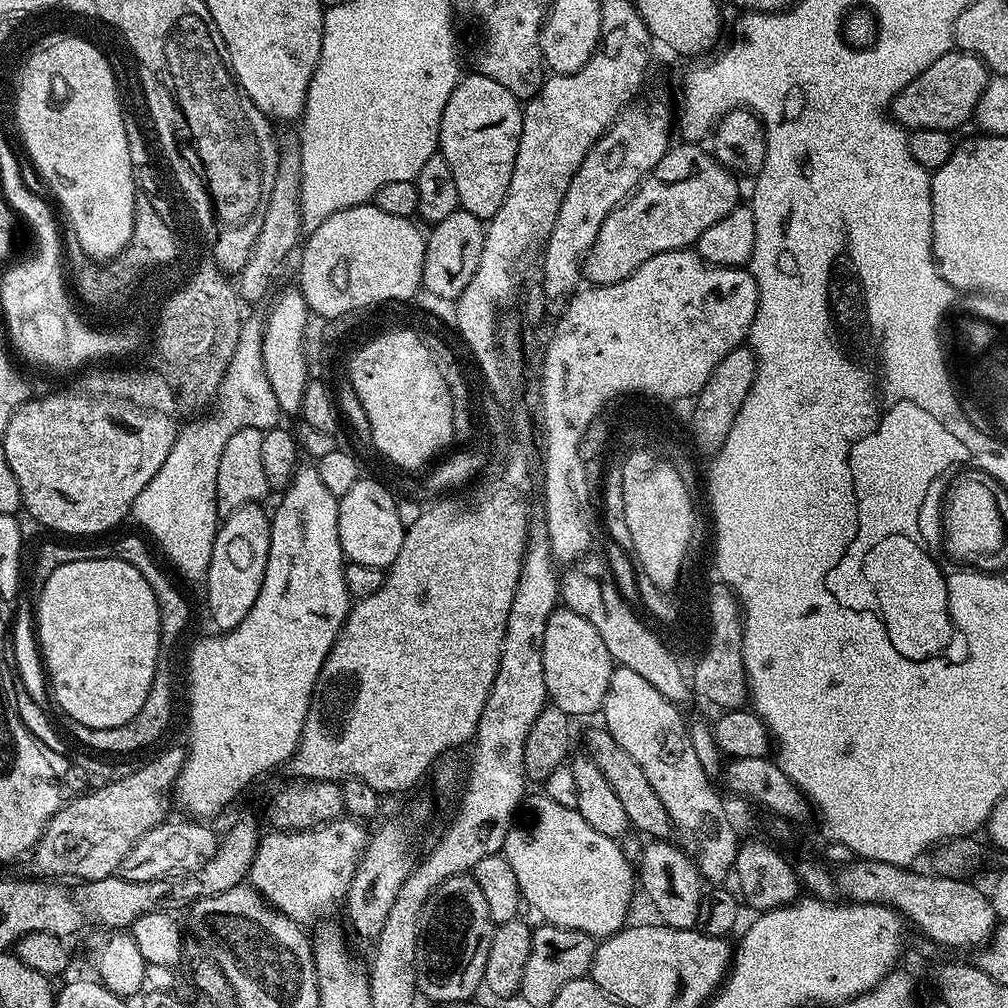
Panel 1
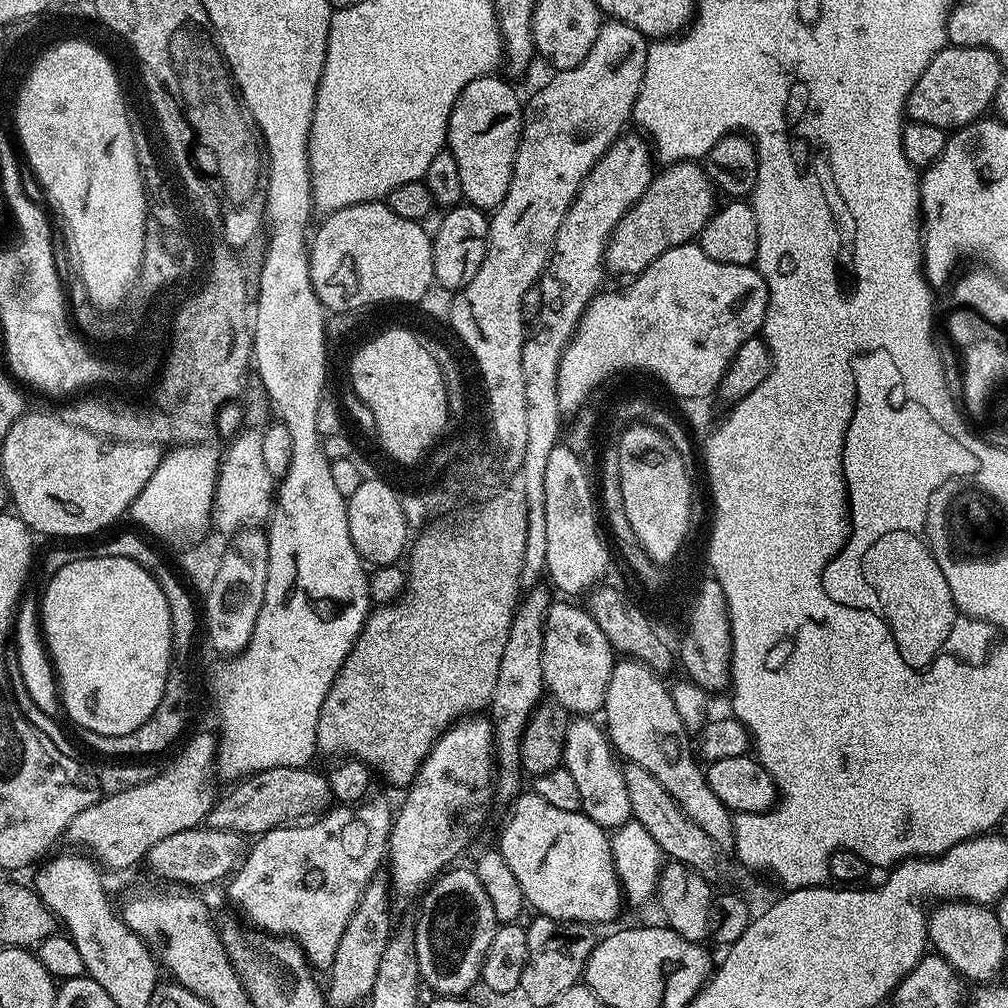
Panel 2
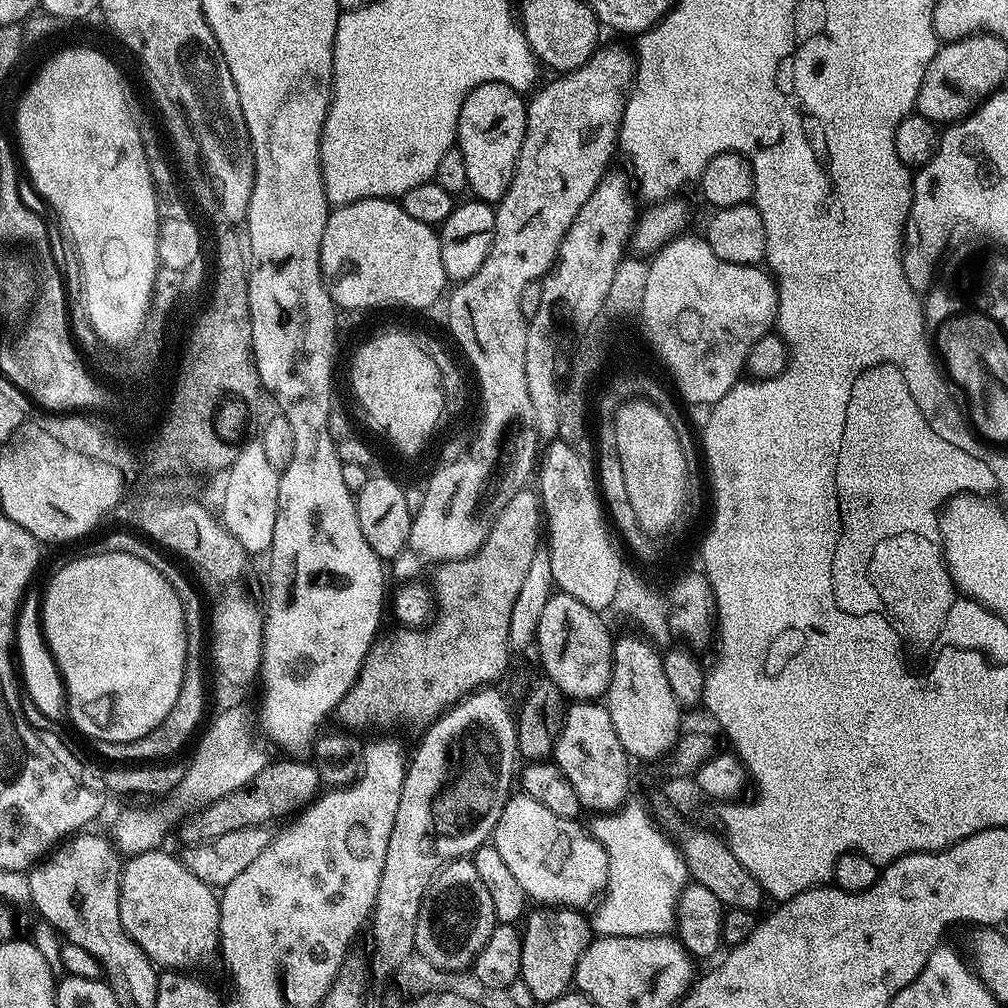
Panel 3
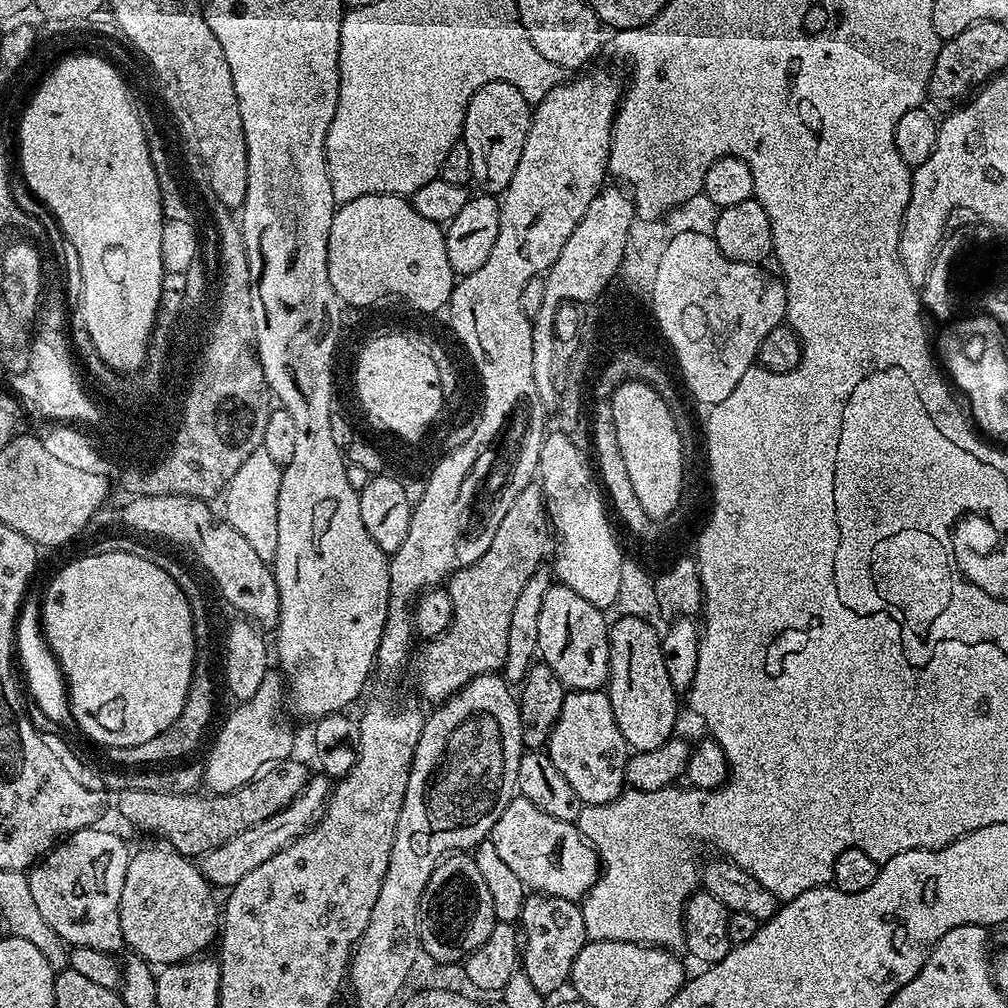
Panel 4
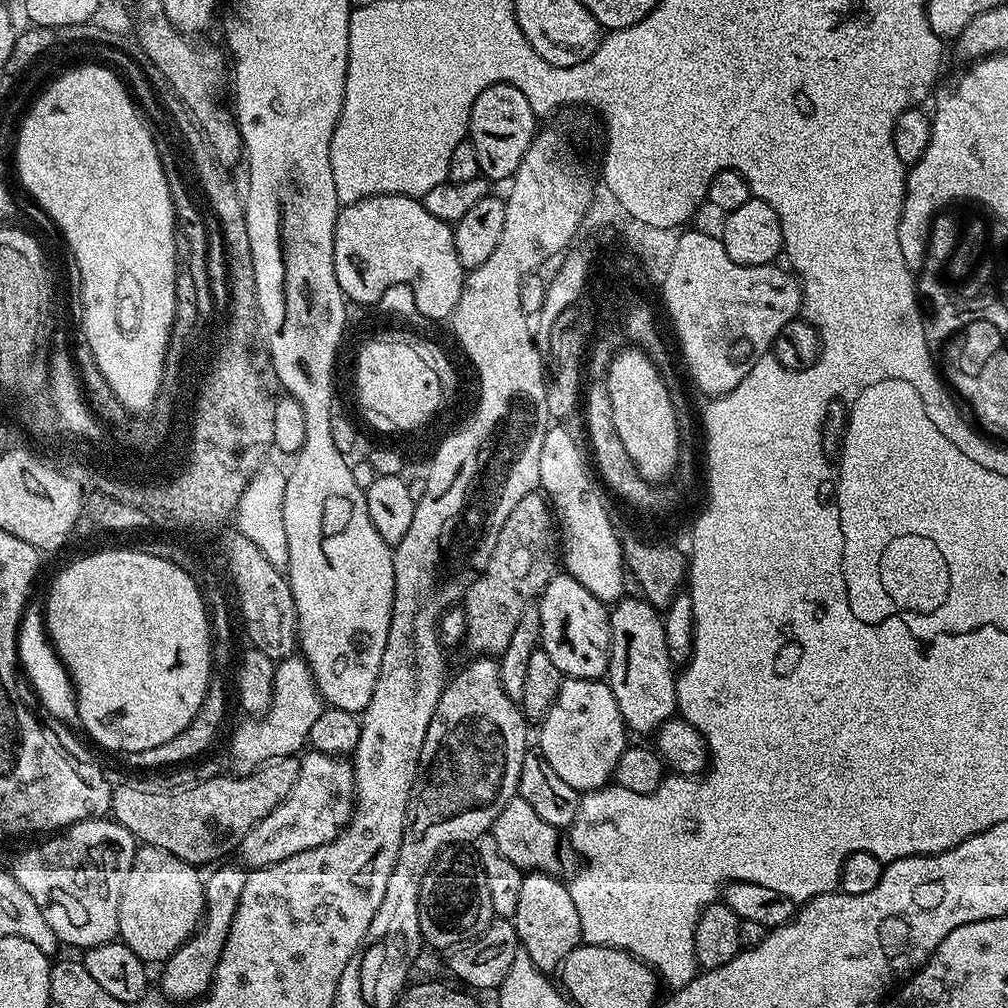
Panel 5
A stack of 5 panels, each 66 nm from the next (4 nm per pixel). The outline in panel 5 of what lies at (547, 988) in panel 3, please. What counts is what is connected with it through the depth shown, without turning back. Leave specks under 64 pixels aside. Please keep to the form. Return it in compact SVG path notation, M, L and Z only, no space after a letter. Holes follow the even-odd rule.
M529 871L522 878L522 890L518 893L518 910L514 917L520 947L530 954L537 970L552 974L564 963L564 959L582 942L582 922L578 918L578 906L570 898L567 883L555 880L547 872Z

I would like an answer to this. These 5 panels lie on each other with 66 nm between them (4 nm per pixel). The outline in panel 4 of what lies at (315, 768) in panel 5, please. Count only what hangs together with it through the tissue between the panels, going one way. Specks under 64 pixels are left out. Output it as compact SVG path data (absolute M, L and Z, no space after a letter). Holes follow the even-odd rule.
M323 774L313 775L296 800L285 806L278 814L266 818L266 822L258 822L258 826L250 826L242 830L242 834L234 834L234 838L230 838L230 842L222 842L222 846L209 848L199 861L200 873L217 889L231 889L233 884L246 878L250 870L254 870L262 862L266 862L266 858L272 858L274 854L278 854L278 850L282 850L287 844L291 844L301 834L307 832L317 817L325 811L329 795L329 777Z

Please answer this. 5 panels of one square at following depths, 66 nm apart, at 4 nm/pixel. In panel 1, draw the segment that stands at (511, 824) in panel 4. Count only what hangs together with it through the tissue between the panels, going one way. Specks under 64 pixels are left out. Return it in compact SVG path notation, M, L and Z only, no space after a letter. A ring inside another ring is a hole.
M543 794L529 795L526 807L508 831L502 854L510 862L518 877L521 897L532 908L537 908L549 924L557 924L570 930L582 930L594 938L612 936L629 923L628 911L632 908L632 891L637 891L638 880L634 866L624 857L617 841L606 834L598 834L589 826L586 818L574 808L558 806Z

